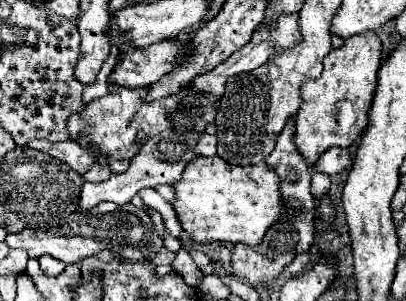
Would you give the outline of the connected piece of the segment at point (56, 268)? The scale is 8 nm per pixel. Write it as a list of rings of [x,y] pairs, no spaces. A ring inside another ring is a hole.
[[[42,255],[38,259],[38,263],[40,263],[40,269],[44,271],[44,275],[48,275],[48,277],[58,277],[66,267],[66,263],[60,263],[58,259],[52,259],[50,255]]]

